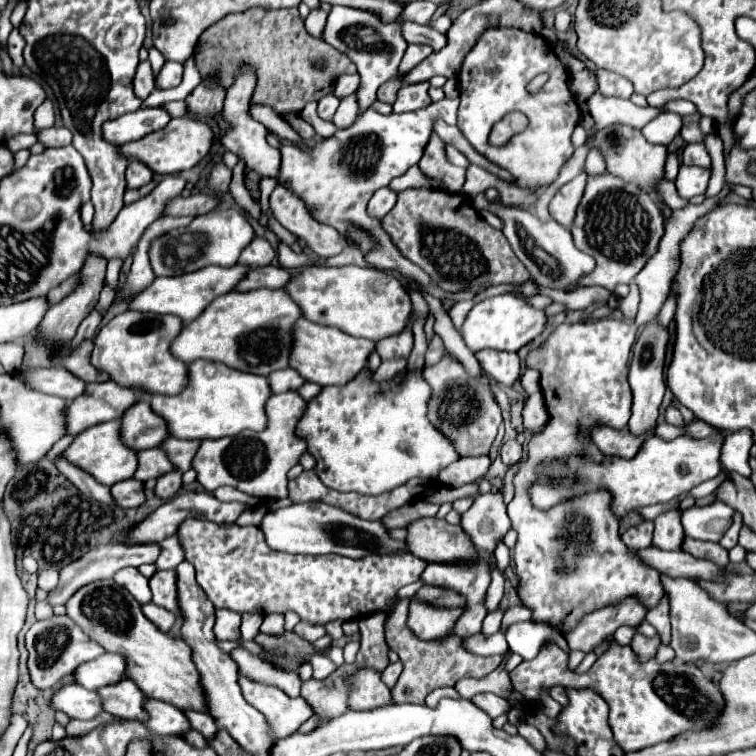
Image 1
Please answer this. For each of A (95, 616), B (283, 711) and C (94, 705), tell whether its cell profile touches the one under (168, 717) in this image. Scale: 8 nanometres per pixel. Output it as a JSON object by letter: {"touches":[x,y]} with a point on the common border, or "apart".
{"A":{"touches":[167,702]},"B":"apart","C":"apart"}

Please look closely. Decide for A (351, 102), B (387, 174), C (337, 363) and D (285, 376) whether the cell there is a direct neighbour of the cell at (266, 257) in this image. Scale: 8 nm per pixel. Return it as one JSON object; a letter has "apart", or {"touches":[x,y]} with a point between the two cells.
{"A":"apart","B":"apart","C":"apart","D":"apart"}

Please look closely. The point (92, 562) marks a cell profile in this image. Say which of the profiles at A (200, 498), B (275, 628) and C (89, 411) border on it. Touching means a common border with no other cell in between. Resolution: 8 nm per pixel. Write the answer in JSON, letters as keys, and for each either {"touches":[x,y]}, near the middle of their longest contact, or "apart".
{"A":{"touches":[136,544]},"B":"apart","C":"apart"}

